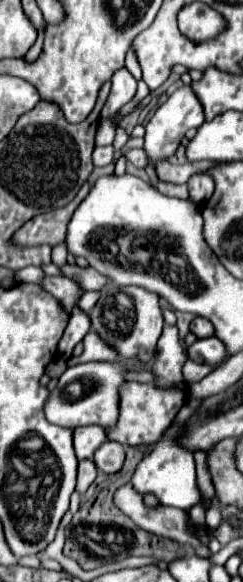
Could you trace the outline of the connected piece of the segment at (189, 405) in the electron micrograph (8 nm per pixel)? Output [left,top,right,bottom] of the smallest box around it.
[133,399,211,512]

